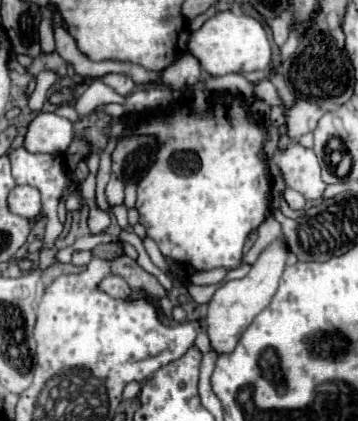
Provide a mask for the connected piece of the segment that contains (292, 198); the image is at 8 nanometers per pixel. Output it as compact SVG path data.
M286 187L284 189L284 193L282 193L282 197L284 197L284 201L294 209L294 211L300 211L300 209L304 209L304 197L298 193L298 191L294 191L294 189L290 189L290 187Z

